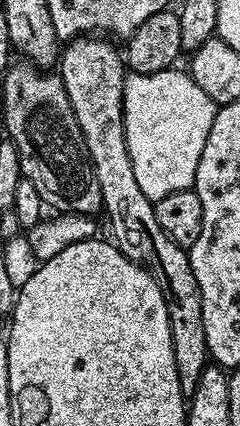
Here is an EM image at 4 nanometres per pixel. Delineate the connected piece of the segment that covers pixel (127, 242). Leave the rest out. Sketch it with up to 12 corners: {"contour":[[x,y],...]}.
{"contour":[[73,37],[58,72],[111,240],[158,283],[179,386],[210,358],[201,292],[142,195],[124,131],[126,62]]}

